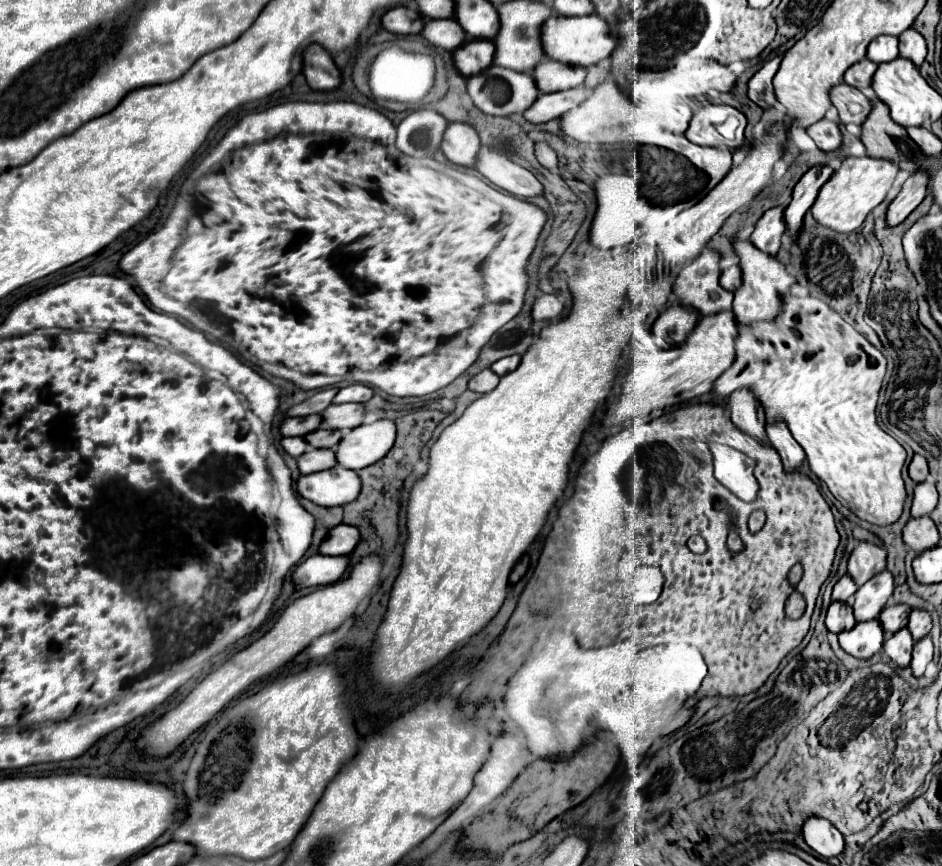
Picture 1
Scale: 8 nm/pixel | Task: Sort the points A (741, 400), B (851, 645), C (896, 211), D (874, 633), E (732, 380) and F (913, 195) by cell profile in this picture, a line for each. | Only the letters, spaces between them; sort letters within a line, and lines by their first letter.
A
B D
C F
E

